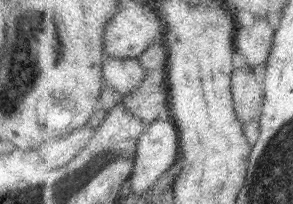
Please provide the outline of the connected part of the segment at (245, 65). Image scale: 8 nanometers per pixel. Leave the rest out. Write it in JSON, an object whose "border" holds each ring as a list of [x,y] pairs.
{"border":[[[236,52],[236,75],[233,79],[233,92],[240,120],[250,123],[264,115],[266,105],[266,76],[268,66],[252,67],[248,57]]]}

